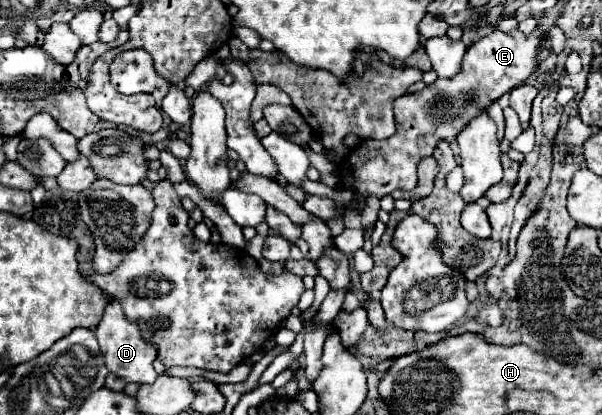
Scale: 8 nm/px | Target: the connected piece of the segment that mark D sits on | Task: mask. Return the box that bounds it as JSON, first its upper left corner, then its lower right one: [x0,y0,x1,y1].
[95,300,157,384]

